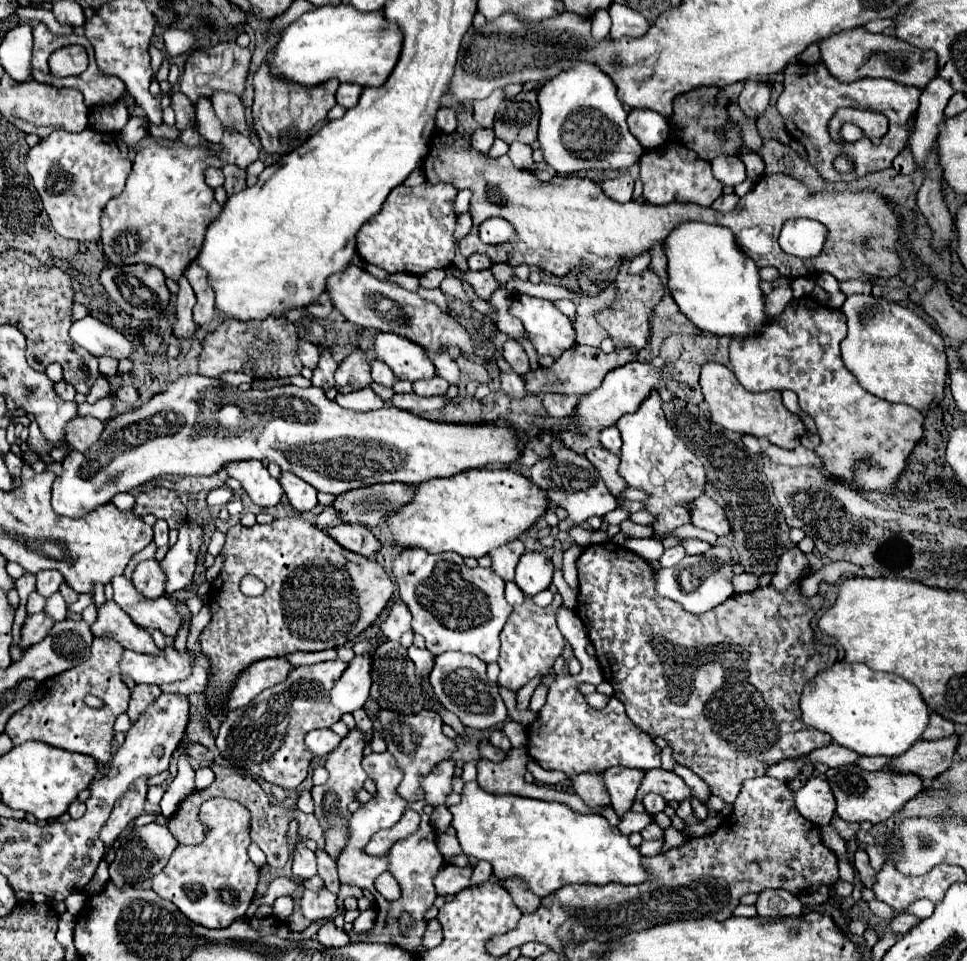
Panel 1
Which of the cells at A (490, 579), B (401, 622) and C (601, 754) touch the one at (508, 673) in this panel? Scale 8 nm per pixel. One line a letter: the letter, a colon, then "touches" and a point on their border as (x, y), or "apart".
A: touches (500, 633)
B: apart
C: touches (558, 627)

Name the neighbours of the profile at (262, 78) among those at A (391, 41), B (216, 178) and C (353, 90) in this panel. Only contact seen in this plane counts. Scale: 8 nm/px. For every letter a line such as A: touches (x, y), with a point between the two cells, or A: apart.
A: touches (295, 82)
B: apart
C: touches (335, 93)

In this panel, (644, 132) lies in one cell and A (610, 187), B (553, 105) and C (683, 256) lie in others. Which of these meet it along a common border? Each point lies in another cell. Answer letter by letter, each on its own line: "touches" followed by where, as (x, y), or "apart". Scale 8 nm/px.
A: apart
B: touches (632, 133)
C: apart

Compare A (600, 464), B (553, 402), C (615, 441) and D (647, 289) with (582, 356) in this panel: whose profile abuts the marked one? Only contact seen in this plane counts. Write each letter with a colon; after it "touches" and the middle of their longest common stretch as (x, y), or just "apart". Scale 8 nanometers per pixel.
A: apart
B: touches (562, 393)
C: apart
D: touches (627, 348)

